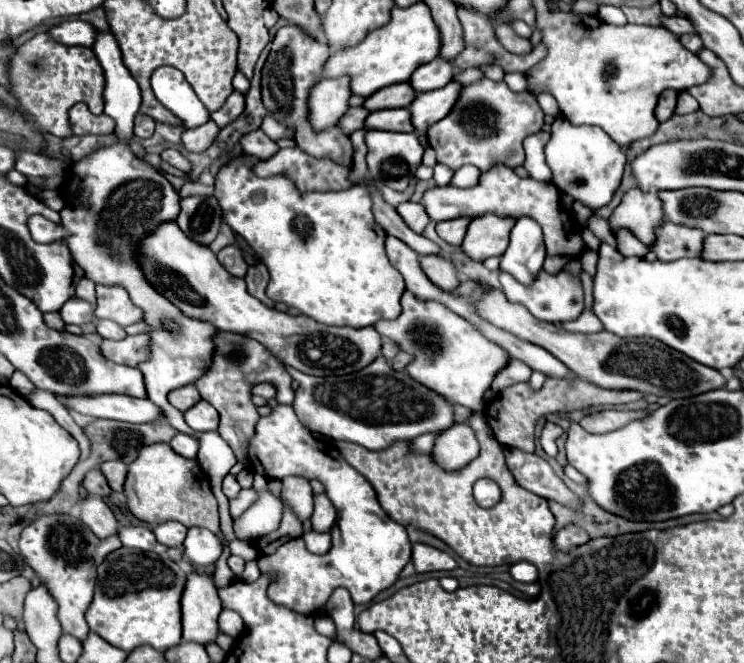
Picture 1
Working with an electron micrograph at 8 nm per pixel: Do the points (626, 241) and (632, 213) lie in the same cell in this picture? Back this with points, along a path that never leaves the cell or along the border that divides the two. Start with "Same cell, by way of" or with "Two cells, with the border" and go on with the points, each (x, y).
Two cells, with the border (613, 231), (618, 231), (620, 228), (628, 228), (645, 245)

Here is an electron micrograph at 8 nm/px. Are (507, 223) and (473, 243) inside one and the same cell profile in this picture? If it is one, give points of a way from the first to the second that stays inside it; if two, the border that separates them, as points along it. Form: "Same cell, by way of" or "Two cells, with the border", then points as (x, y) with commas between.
Same cell, by way of (490, 234)

